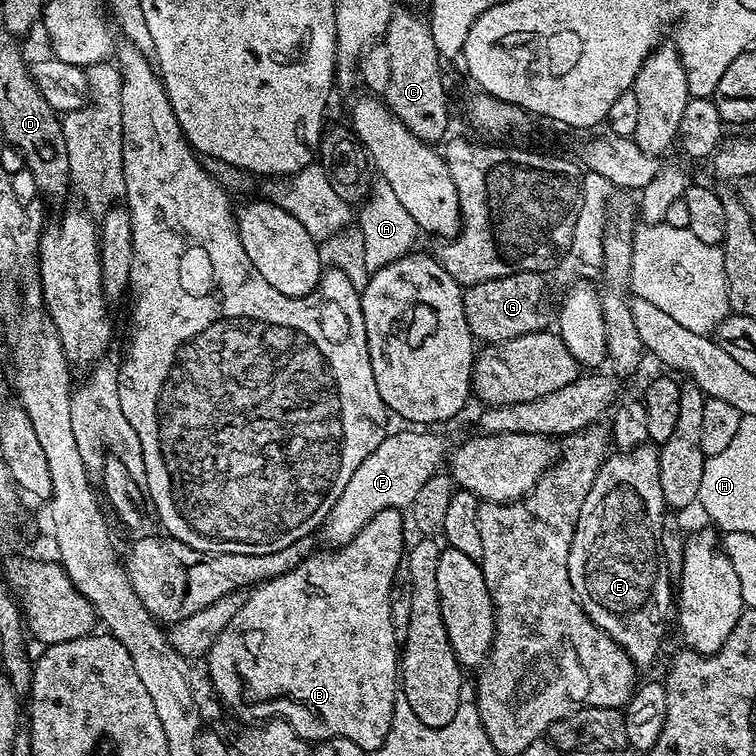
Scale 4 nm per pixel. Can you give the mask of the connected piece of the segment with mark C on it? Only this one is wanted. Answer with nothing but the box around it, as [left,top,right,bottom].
[382,6,449,142]

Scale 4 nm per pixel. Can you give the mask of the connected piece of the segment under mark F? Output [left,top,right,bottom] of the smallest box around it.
[322,430,445,546]

